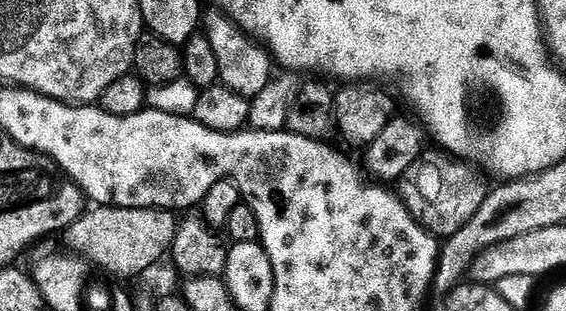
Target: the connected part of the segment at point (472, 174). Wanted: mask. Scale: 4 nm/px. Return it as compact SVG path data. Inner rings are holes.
M447 160L442 166L440 180L443 184L439 198L419 198L418 186L414 182L404 180L399 183L398 193L405 202L409 212L439 239L447 240L452 234L459 233L475 216L480 206L487 200L490 186L478 176L479 171L463 160Z

